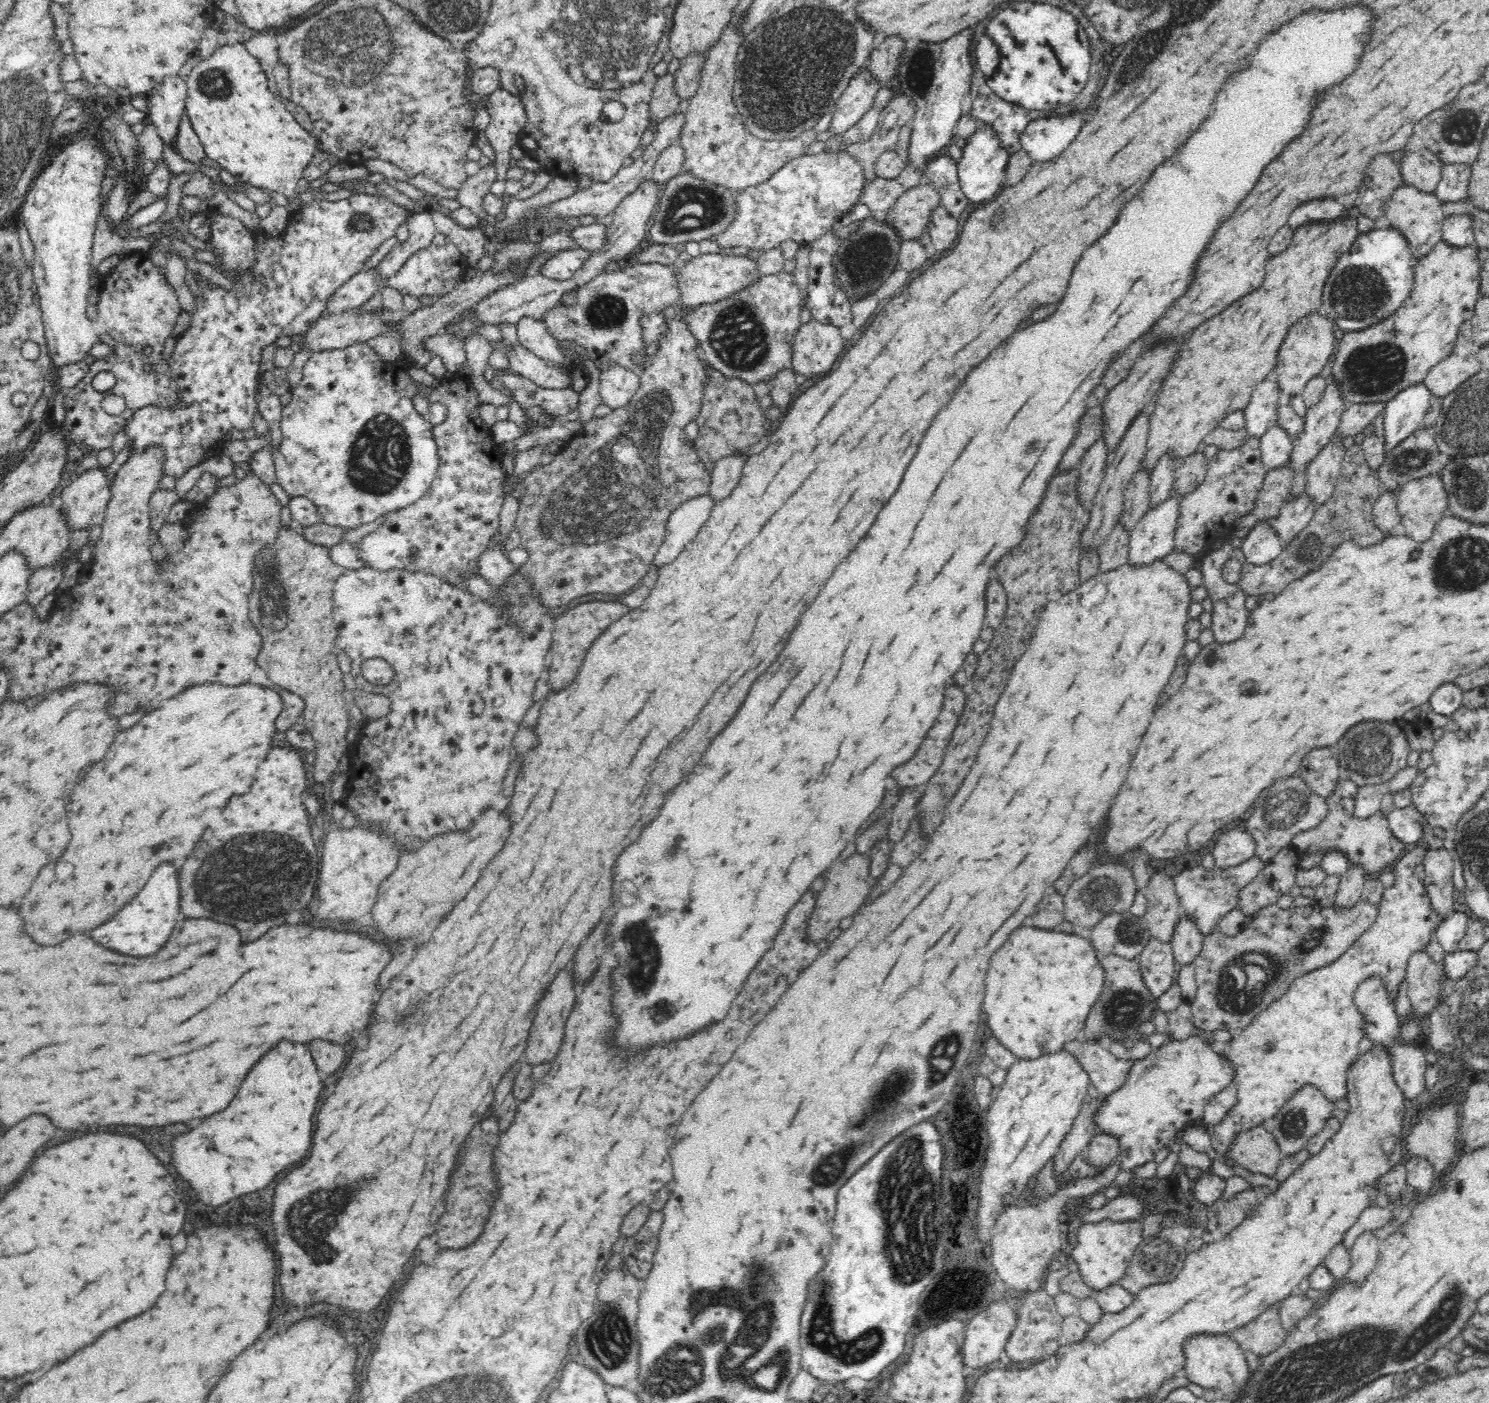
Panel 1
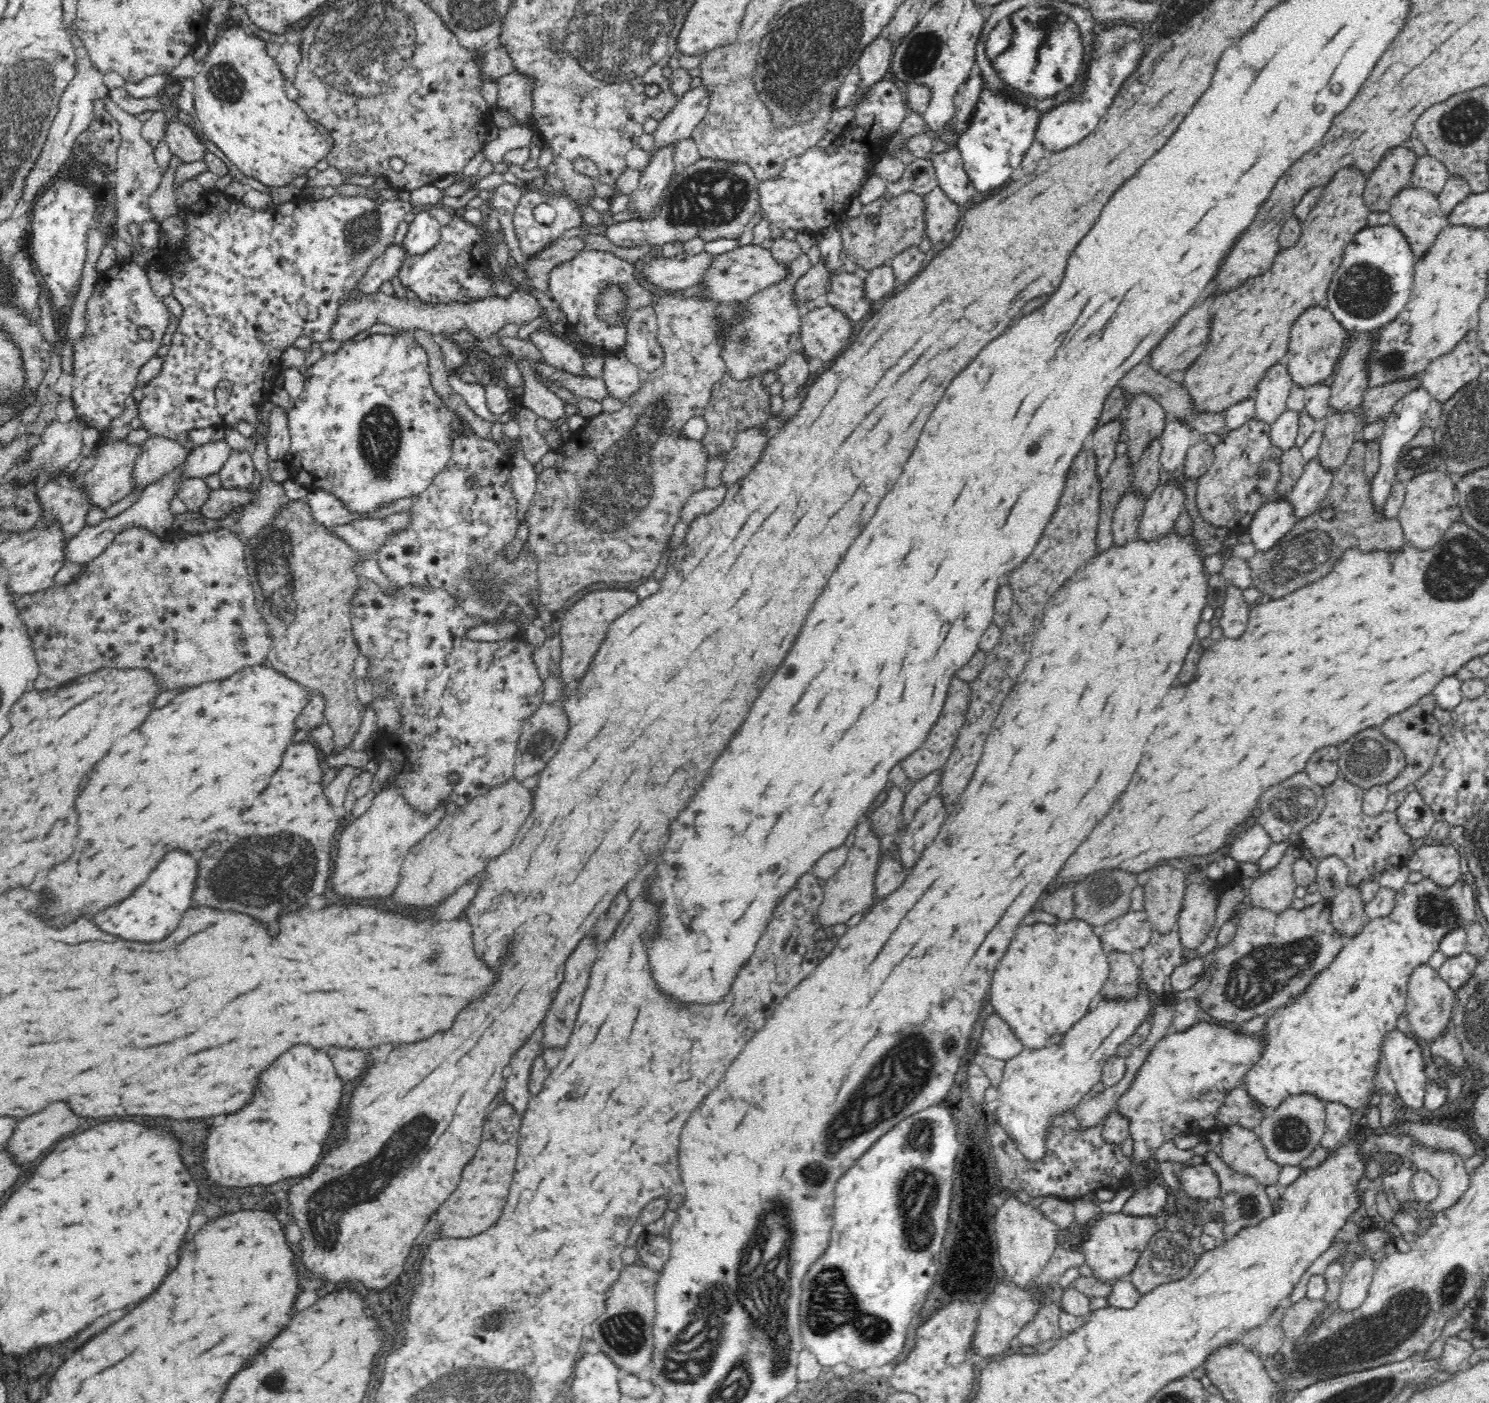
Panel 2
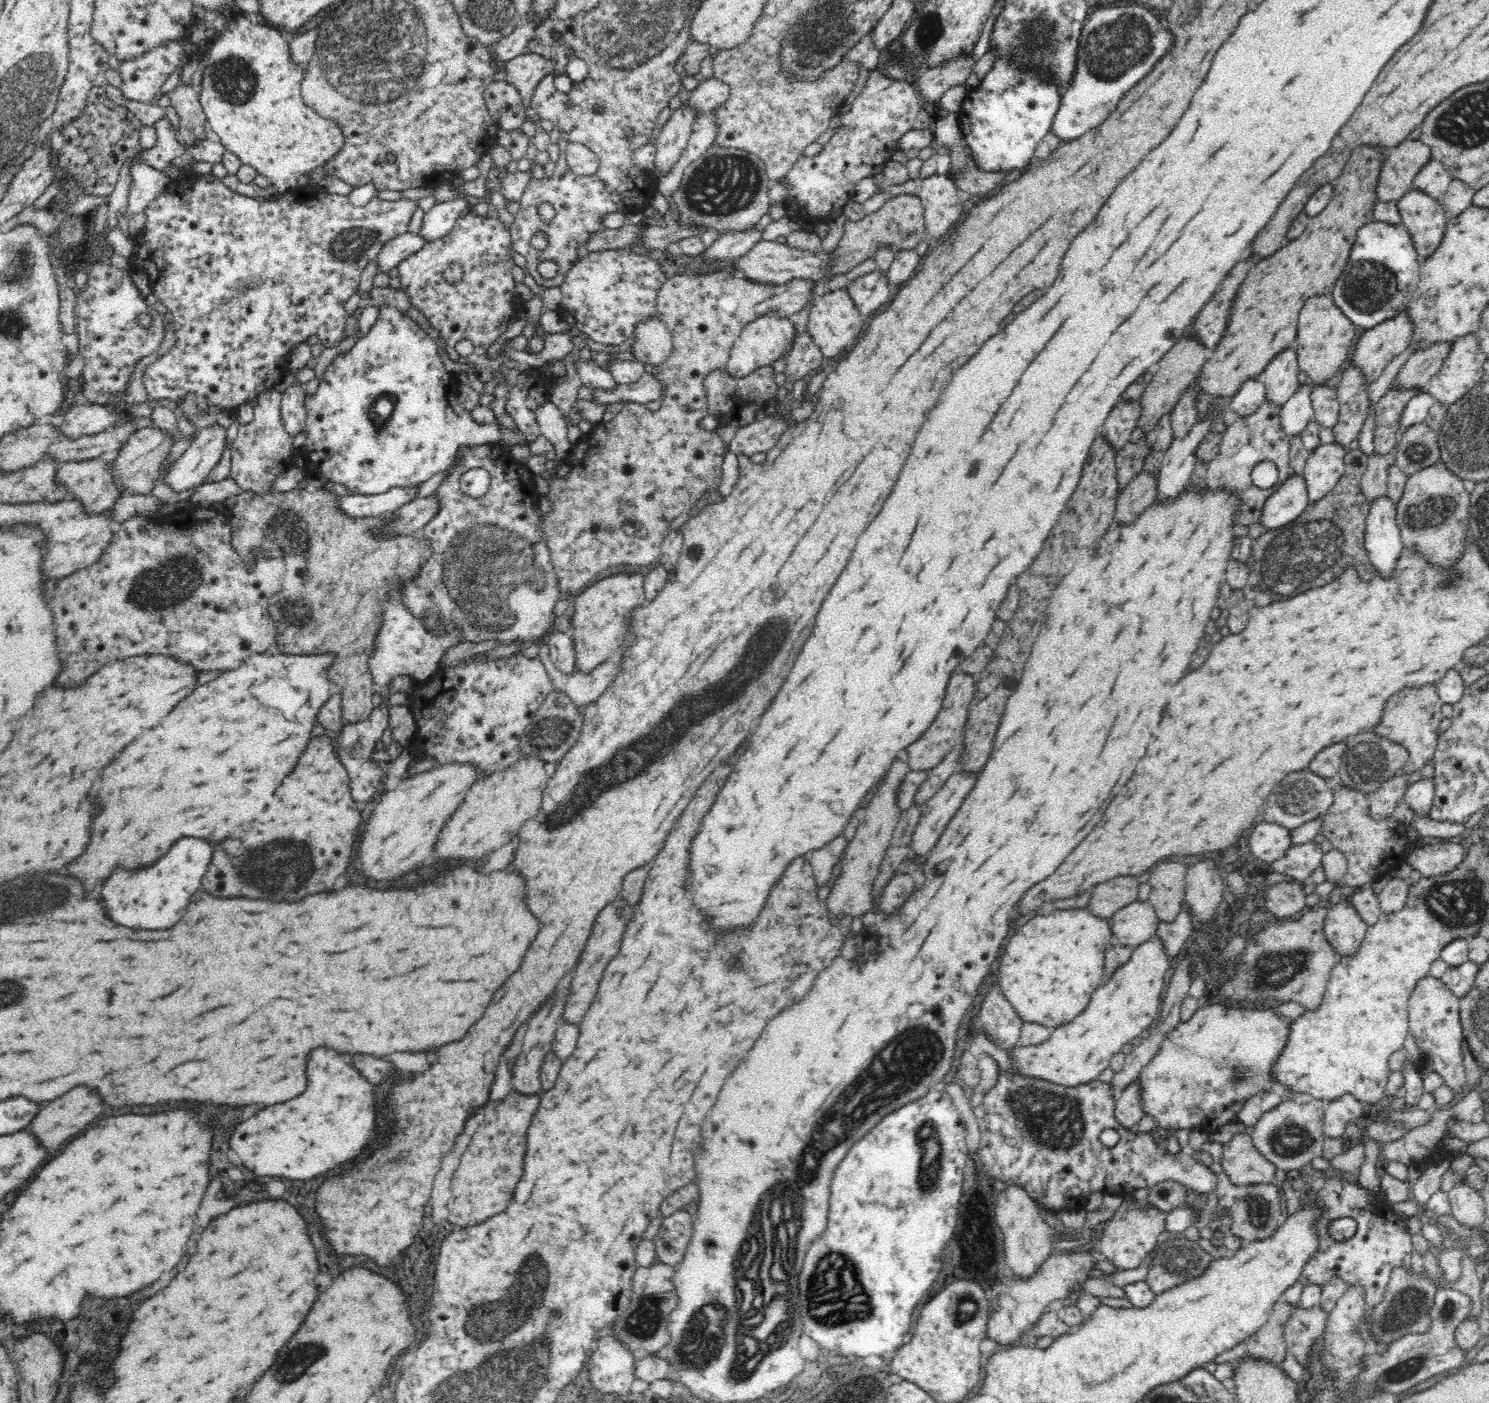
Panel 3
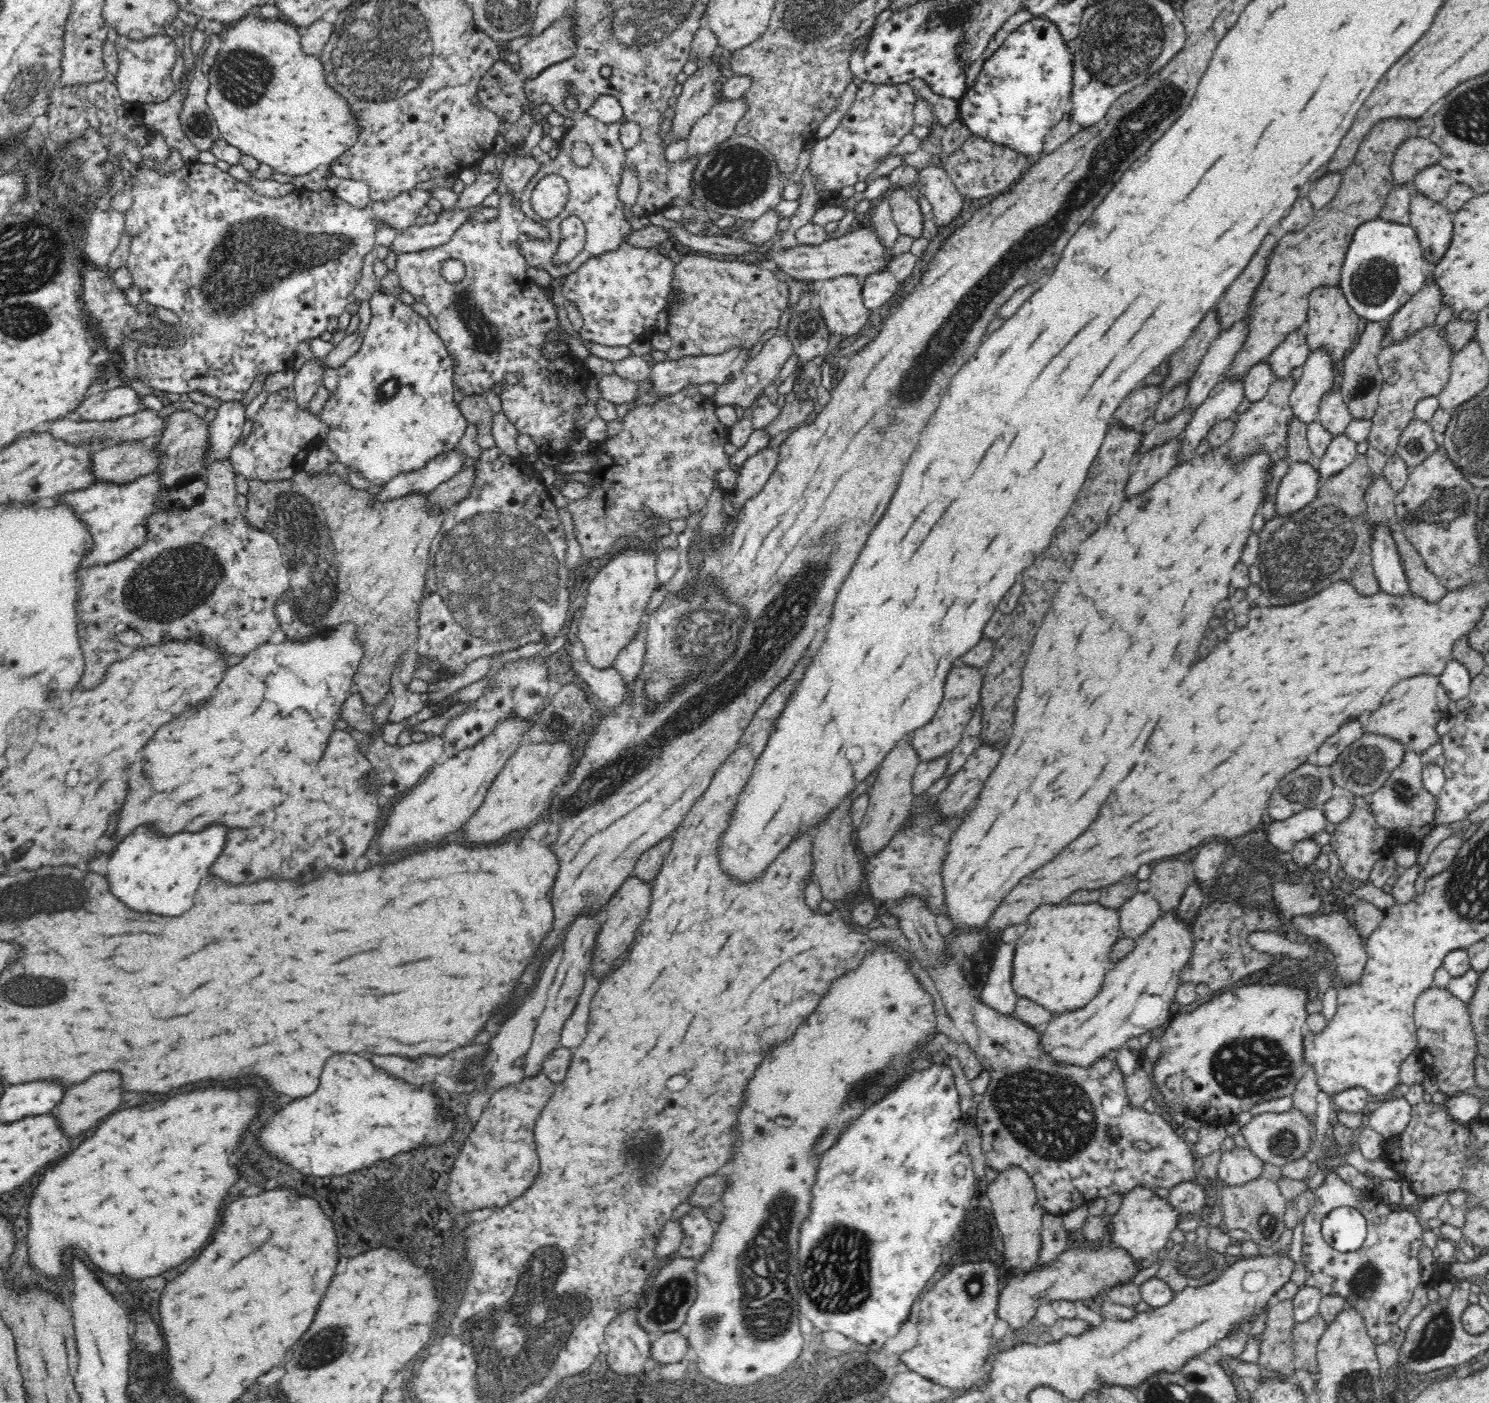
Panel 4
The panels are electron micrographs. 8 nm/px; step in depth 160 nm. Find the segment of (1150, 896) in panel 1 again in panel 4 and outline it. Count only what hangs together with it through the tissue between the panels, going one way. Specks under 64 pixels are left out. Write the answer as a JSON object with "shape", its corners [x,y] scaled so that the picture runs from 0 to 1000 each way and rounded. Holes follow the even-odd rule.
{"shape":[[[787,613],[779,614],[774,619],[772,634],[782,651],[788,651],[791,648],[793,640],[797,636],[797,630],[795,625],[798,621],[798,619],[795,620],[792,614],[787,614]]]}

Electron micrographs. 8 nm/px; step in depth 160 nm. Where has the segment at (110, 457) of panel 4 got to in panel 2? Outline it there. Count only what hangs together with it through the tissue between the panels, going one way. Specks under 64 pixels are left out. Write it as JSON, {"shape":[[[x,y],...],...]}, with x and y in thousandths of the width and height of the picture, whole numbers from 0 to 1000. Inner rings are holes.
{"shape":[[[42,336],[42,339],[32,342],[24,352],[24,357],[28,363],[26,373],[38,373],[44,386],[56,377],[58,366],[61,363],[59,353],[48,342],[47,339]]]}

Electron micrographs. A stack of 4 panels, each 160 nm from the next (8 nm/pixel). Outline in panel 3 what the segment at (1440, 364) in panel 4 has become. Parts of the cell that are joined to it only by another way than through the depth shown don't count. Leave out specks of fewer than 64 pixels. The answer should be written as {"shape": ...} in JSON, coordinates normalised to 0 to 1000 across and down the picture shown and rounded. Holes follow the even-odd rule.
{"shape":[[[944,277],[933,279],[927,284],[924,291],[924,306],[922,311],[922,321],[925,324],[932,324],[938,318],[940,300],[944,287],[956,277]]]}

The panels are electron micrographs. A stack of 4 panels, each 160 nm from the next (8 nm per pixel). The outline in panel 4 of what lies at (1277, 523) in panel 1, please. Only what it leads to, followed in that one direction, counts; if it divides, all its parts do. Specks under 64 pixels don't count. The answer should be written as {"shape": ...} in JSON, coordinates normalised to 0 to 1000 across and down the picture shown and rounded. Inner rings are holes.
{"shape":[[[903,309],[897,310],[893,314],[893,316],[892,316],[889,325],[887,326],[887,331],[884,335],[887,344],[895,341],[909,328],[911,324],[911,316],[911,315]]]}

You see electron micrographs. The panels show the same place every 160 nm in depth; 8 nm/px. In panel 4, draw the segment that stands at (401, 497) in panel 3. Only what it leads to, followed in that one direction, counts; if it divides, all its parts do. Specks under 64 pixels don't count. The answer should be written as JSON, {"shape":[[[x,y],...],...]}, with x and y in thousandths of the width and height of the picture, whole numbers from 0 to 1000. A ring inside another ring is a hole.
{"shape":[[[308,320],[299,322],[291,326],[282,335],[267,338],[261,342],[253,352],[251,352],[250,357],[266,356],[269,354],[279,351],[288,351],[302,341],[304,341],[310,334],[313,325]]]}

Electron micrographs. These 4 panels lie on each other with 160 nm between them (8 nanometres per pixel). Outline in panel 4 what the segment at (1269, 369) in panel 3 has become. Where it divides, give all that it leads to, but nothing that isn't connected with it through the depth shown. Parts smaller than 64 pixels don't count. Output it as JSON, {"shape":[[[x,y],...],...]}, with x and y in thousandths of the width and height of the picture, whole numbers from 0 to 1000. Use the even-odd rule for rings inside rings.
{"shape":[[[874,234],[868,236],[850,258],[853,260],[853,264],[856,266],[857,271],[864,270],[869,262],[877,259],[879,252],[877,240]]]}

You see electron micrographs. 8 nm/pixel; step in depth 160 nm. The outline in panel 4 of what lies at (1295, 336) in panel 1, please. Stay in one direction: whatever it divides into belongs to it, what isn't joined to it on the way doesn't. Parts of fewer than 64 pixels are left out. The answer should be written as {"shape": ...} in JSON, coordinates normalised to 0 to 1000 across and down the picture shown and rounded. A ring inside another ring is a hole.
{"shape":[[[896,204],[884,205],[879,214],[878,228],[875,234],[879,252],[881,252],[884,249],[889,249],[893,254],[895,260],[897,260],[909,247],[913,227],[909,223],[907,218],[905,217],[899,204],[897,204],[897,205]]]}

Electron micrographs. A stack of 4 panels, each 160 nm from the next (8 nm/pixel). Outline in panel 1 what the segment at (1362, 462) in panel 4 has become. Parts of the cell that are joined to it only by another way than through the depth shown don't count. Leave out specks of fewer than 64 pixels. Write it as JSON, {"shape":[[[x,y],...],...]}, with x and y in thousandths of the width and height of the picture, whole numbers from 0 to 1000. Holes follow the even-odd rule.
{"shape":[[[905,321],[901,326],[901,339],[897,342],[895,353],[885,364],[883,364],[882,370],[879,374],[872,380],[862,393],[854,399],[853,402],[849,403],[840,403],[835,401],[831,413],[830,419],[837,423],[837,425],[844,426],[846,423],[858,423],[861,422],[869,412],[873,412],[884,405],[887,405],[893,393],[904,385],[909,386],[913,389],[925,388],[929,385],[933,379],[925,377],[921,373],[922,359],[929,351],[930,347],[924,343],[923,335],[913,331],[913,326],[909,325],[908,321]]]}

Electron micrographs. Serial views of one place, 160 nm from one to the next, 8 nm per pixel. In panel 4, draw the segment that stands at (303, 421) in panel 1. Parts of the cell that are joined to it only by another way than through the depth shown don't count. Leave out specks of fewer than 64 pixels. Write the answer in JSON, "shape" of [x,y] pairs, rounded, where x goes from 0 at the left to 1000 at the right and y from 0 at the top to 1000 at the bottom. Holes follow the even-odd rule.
{"shape":[[[253,208],[248,212],[248,220],[250,220],[250,228],[245,236],[243,247],[238,254],[236,254],[226,264],[227,264],[227,275],[224,279],[222,279],[220,284],[216,290],[214,297],[217,301],[220,303],[220,308],[218,312],[222,322],[226,325],[228,332],[230,331],[234,336],[239,336],[239,339],[247,342],[249,346],[256,348],[267,338],[276,337],[282,335],[286,332],[291,326],[298,324],[299,322],[308,320],[309,313],[312,311],[314,301],[308,292],[308,287],[305,286],[304,280],[305,279],[305,263],[306,259],[304,259],[304,254],[301,252],[298,242],[294,237],[291,237],[287,232],[287,229],[278,222],[275,217],[271,217],[267,212]]]}

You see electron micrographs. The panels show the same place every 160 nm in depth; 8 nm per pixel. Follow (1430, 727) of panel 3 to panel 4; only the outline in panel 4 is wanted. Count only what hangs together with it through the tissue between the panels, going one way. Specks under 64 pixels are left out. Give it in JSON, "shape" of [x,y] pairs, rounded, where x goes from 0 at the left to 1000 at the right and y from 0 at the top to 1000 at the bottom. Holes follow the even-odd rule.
{"shape":[[[951,482],[939,486],[928,499],[927,505],[920,510],[919,522],[938,527],[944,536],[954,538],[960,532],[966,529],[968,525],[964,518],[968,512],[973,511],[971,503],[974,497],[967,486],[966,482]]]}

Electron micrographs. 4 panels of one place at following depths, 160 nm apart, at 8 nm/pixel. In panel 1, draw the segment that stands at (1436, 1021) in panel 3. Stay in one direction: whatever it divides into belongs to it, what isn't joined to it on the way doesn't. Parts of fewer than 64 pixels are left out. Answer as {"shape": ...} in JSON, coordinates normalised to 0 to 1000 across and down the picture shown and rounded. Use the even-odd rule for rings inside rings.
{"shape":[[[956,677],[946,683],[945,688],[945,710],[948,723],[958,727],[958,723],[967,714],[967,693],[966,687]]]}

